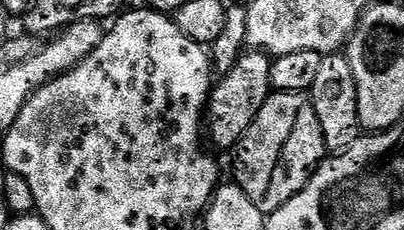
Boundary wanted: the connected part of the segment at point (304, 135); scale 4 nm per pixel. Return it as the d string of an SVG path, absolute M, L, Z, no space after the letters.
M304 92L270 94L231 156L232 179L259 211L268 214L291 202L327 156L323 126L319 126L312 99Z

